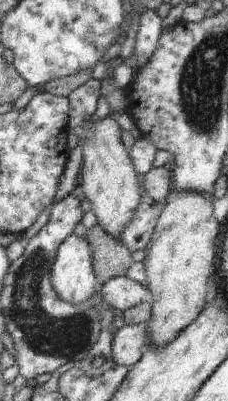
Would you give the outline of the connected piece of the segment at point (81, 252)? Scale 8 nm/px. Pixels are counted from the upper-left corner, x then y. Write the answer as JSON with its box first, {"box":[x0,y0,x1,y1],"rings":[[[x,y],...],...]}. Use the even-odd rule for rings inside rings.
{"box":[51,235,98,304],"rings":[[[70,235],[58,246],[51,271],[57,296],[69,304],[81,304],[98,293],[93,257],[85,237]]]}

